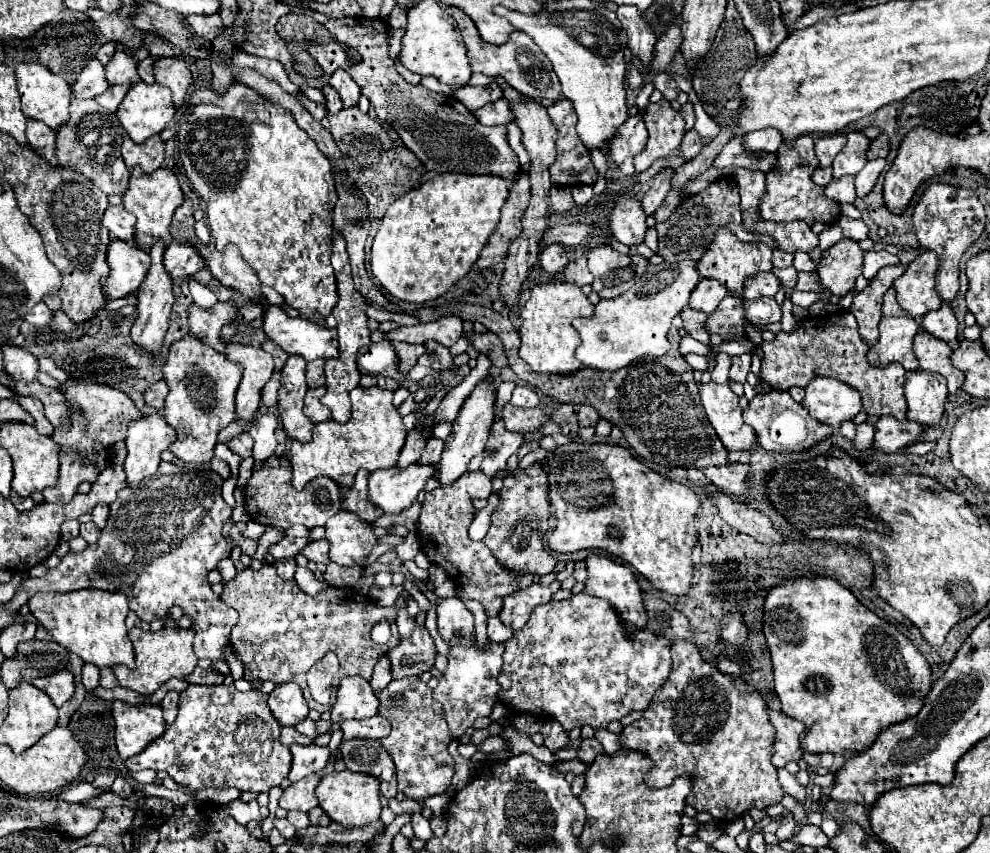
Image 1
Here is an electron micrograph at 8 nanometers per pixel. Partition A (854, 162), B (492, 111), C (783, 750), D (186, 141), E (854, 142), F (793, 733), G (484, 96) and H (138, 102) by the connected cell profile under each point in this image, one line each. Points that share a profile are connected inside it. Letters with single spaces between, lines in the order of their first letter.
A E
B
C F
D
G
H

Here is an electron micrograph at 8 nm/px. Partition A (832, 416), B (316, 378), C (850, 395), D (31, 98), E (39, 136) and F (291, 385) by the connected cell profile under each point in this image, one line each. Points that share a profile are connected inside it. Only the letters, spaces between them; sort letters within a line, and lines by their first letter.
A C
B
D
E
F

